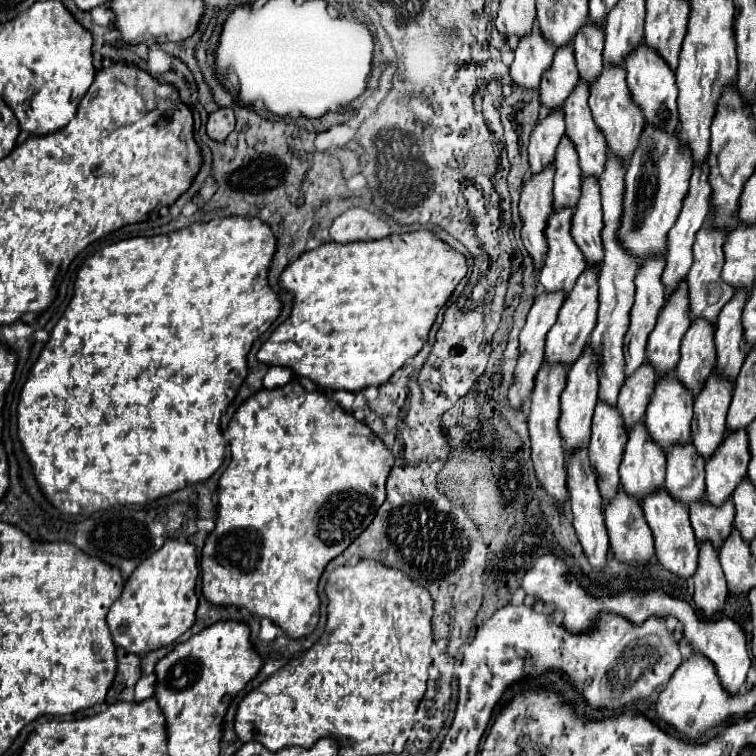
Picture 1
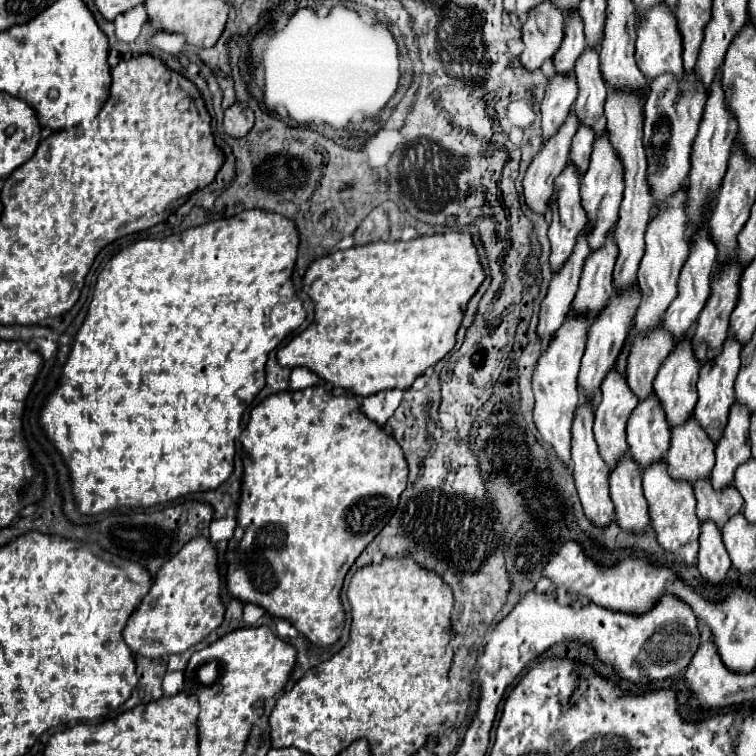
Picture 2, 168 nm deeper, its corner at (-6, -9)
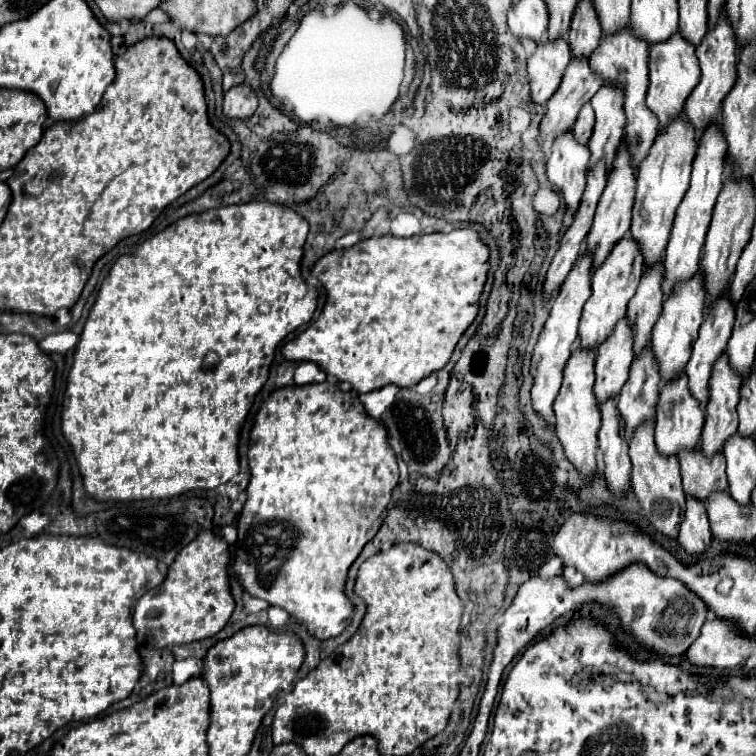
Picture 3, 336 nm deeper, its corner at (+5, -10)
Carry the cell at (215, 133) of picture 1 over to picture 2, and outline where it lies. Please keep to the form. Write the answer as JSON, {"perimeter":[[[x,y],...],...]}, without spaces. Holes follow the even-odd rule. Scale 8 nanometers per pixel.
{"perimeter":[[[234,103],[226,109],[224,129],[232,137],[244,137],[254,125],[254,113],[246,103]]]}

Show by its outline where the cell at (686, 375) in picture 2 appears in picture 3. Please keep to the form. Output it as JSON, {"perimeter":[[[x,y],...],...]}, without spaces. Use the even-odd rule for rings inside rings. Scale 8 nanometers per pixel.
{"perimeter":[[[697,272],[689,282],[681,282],[675,292],[665,298],[663,302],[663,312],[661,318],[657,320],[657,326],[653,328],[653,340],[651,340],[651,352],[655,354],[659,374],[665,384],[675,382],[685,370],[689,358],[691,358],[691,348],[693,342],[697,340],[697,330],[701,322],[705,320],[705,286],[701,272]]]}

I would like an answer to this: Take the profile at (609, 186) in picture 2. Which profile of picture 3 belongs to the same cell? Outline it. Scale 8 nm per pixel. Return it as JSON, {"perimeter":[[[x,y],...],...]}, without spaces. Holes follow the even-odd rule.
{"perimeter":[[[601,86],[599,92],[591,98],[591,106],[595,112],[593,134],[587,142],[591,150],[587,172],[599,162],[605,160],[607,174],[613,168],[617,150],[621,146],[625,112],[623,112],[623,94],[615,86]]]}

